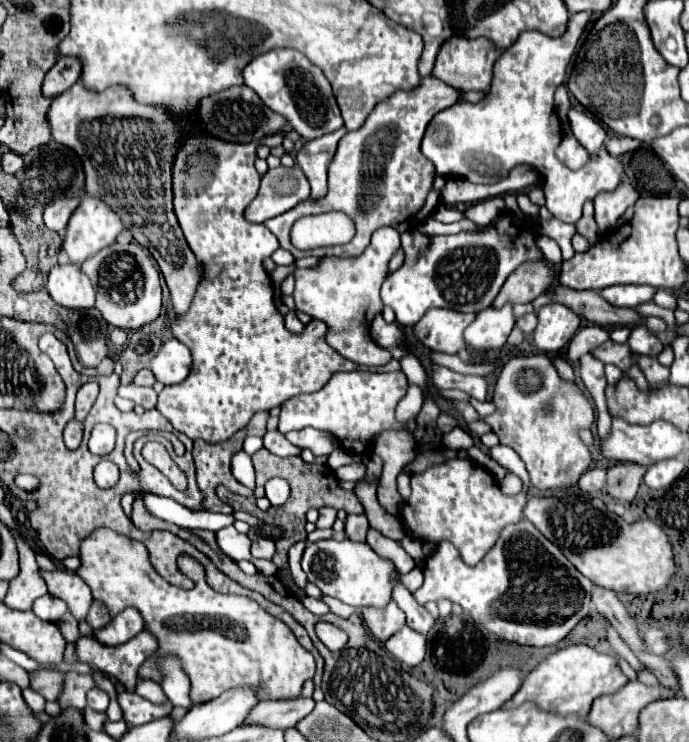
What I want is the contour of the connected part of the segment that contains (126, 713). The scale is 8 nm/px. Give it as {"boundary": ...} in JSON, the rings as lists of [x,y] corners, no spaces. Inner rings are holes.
{"boundary":[[[129,691],[119,693],[119,705],[123,709],[123,719],[129,725],[145,725],[155,719],[167,717],[173,711],[173,705],[169,701],[155,705],[155,703],[139,697],[137,693],[129,693]]]}

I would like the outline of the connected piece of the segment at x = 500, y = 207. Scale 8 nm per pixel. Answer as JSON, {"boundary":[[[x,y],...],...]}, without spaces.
{"boundary":[[[497,196],[469,207],[464,214],[476,224],[485,226],[504,210],[504,199],[501,196]]]}

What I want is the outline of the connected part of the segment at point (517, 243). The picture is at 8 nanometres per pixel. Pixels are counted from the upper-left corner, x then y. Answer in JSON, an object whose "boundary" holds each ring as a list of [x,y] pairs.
{"boundary":[[[513,213],[499,215],[485,233],[461,231],[459,235],[439,237],[427,237],[419,231],[402,233],[405,259],[403,265],[385,279],[381,299],[395,311],[397,323],[403,327],[413,327],[433,307],[479,313],[493,303],[509,273],[523,261],[543,259],[535,237],[537,233],[531,219]]]}

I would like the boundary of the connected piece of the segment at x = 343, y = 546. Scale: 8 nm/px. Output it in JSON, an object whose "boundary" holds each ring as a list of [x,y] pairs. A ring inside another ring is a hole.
{"boundary":[[[349,539],[315,541],[305,547],[301,566],[307,579],[317,585],[325,595],[335,597],[353,607],[383,607],[391,599],[391,573],[395,567],[391,561],[381,559],[367,543],[355,543]]]}

